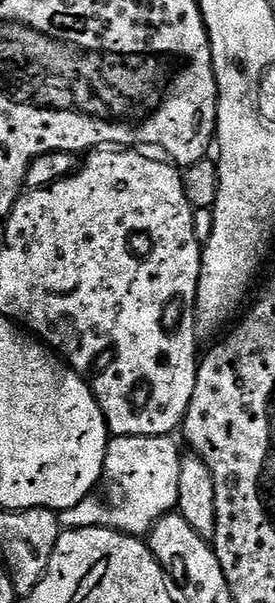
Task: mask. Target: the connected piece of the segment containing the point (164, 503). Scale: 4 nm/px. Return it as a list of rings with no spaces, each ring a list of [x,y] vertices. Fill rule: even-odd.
[[[119,435],[110,438],[109,448],[105,454],[104,478],[109,479],[111,486],[117,490],[117,504],[112,507],[109,503],[97,499],[96,494],[88,495],[79,505],[60,512],[59,518],[62,528],[74,527],[109,527],[112,531],[121,531],[125,535],[138,537],[148,536],[152,527],[155,526],[165,515],[170,514],[176,508],[179,497],[179,469],[181,468],[182,448],[177,448],[176,438],[167,435]]]

